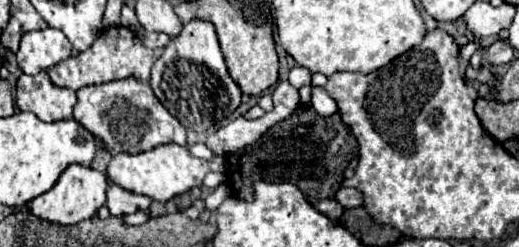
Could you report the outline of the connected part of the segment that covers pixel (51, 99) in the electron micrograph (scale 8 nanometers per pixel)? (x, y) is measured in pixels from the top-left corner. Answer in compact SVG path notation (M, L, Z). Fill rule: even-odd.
M40 72L36 76L22 74L16 86L16 106L20 110L34 112L44 122L72 118L76 92L54 86L46 72Z

